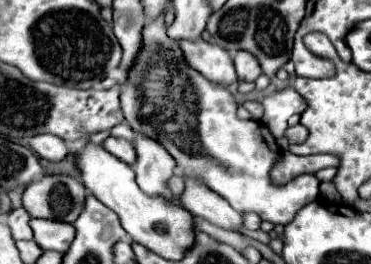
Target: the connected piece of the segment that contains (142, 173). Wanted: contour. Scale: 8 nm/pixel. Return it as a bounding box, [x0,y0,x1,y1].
[132,135,176,199]

